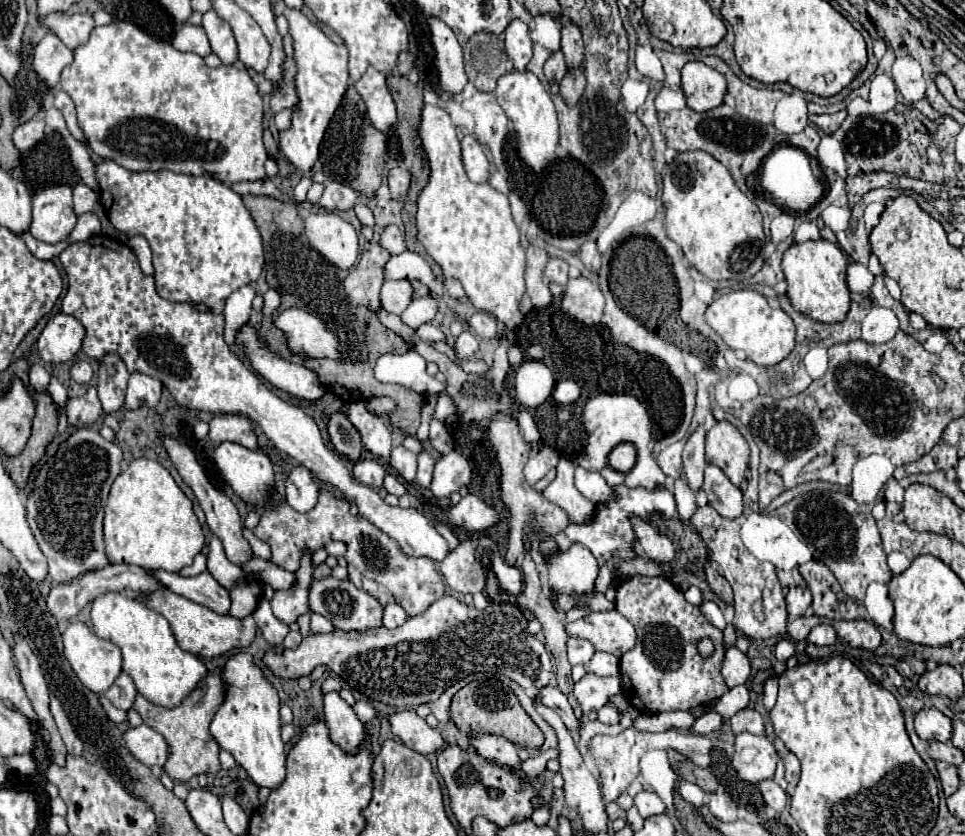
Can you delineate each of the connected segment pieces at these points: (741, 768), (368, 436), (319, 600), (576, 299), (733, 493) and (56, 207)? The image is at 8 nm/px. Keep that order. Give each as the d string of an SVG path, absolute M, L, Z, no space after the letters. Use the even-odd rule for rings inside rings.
M749 732L737 734L731 764L745 782L759 784L773 778L777 760L779 756L775 744L767 736L757 736Z
M351 402L349 404L349 420L361 434L363 446L383 460L389 460L391 454L391 432L385 426L383 418L369 412L363 402Z
M327 576L323 580L313 580L309 586L309 608L311 612L317 612L333 622L339 630L367 630L381 626L381 614L383 606L369 596L367 592L355 588L349 580L337 580L333 576Z
M585 276L571 278L565 286L561 308L583 324L599 324L603 316L605 298L597 284Z
M711 462L705 468L703 490L707 492L709 506L713 506L721 516L737 518L741 514L741 510L743 510L741 490L729 482L729 478L725 476L725 472L719 466L715 466Z
M61 184L59 188L35 190L33 194L33 220L29 232L47 244L65 240L73 230L77 216L73 212L71 186Z

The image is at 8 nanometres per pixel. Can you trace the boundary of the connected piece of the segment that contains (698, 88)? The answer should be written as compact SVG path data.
M687 62L681 70L681 82L687 106L695 112L707 112L723 104L727 82L715 68L709 68L703 62Z

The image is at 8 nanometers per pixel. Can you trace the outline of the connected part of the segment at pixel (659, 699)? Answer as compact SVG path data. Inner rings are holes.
M633 576L617 586L615 610L623 614L637 630L637 644L621 656L621 676L627 700L639 712L673 712L695 706L709 706L727 692L721 676L725 658L723 634L709 624L703 612L689 604L683 592L667 578ZM711 638L713 654L703 658L697 642Z

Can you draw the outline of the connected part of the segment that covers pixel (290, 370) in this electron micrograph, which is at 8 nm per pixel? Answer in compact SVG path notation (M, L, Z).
M249 324L241 328L237 342L245 344L251 366L275 388L285 390L291 396L303 400L317 400L323 396L323 386L319 384L317 376L311 370L307 370L301 364L291 364L277 354L271 354L259 342L255 328L251 328Z

